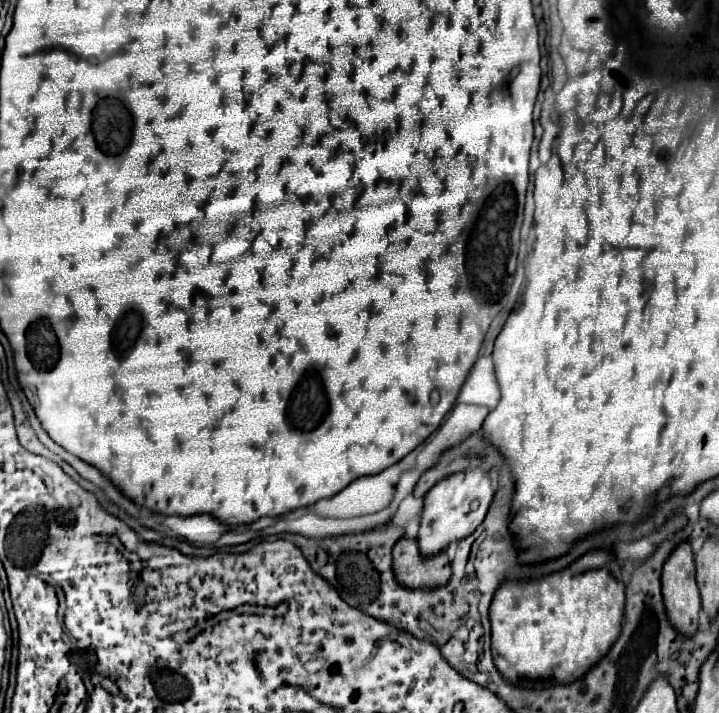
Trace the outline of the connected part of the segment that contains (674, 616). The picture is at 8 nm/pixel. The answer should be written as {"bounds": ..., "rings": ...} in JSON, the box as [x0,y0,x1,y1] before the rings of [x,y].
{"bounds":[662,543,700,637],"rings":[[[682,543],[676,547],[676,551],[670,555],[670,559],[664,565],[662,571],[662,595],[664,595],[664,605],[668,613],[668,621],[672,627],[686,635],[692,637],[692,633],[698,631],[698,613],[700,613],[700,593],[696,587],[696,577],[694,577],[694,555],[688,543]]]}

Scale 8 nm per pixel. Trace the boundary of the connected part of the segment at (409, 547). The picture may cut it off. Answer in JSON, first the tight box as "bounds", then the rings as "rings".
{"bounds":[392,539,450,589],"rings":[[[400,539],[392,553],[394,577],[408,589],[436,589],[450,581],[450,563],[446,553],[438,553],[430,559],[420,557],[418,543]]]}

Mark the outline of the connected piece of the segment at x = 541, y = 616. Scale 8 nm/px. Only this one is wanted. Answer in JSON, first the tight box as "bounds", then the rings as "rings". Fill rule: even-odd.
{"bounds":[490,557,624,685],"rings":[[[610,557],[610,561],[600,567],[600,569],[590,569],[584,571],[580,575],[574,575],[570,569],[564,569],[560,573],[548,575],[544,579],[538,581],[506,581],[500,585],[500,589],[496,591],[494,599],[492,599],[492,611],[490,611],[490,623],[492,623],[492,657],[494,657],[494,665],[500,671],[500,675],[512,683],[512,685],[526,685],[530,681],[554,681],[554,683],[562,683],[568,685],[580,677],[584,677],[584,673],[588,673],[588,669],[600,661],[600,657],[604,657],[604,653],[608,653],[608,649],[612,647],[612,641],[616,641],[616,637],[620,635],[622,629],[622,615],[624,615],[624,583],[622,583],[622,575],[620,575],[620,565],[616,565],[616,559]]]}

